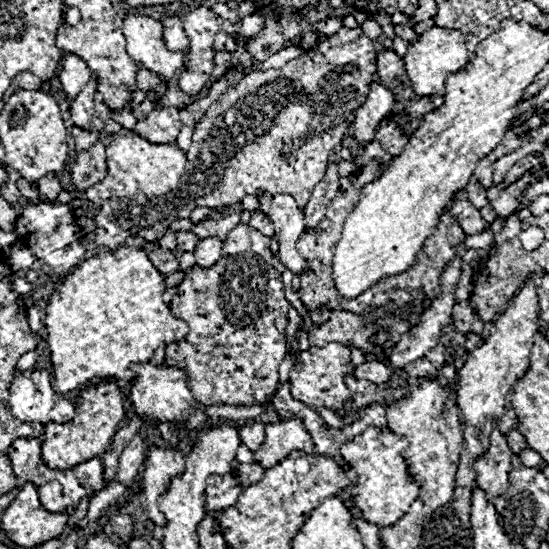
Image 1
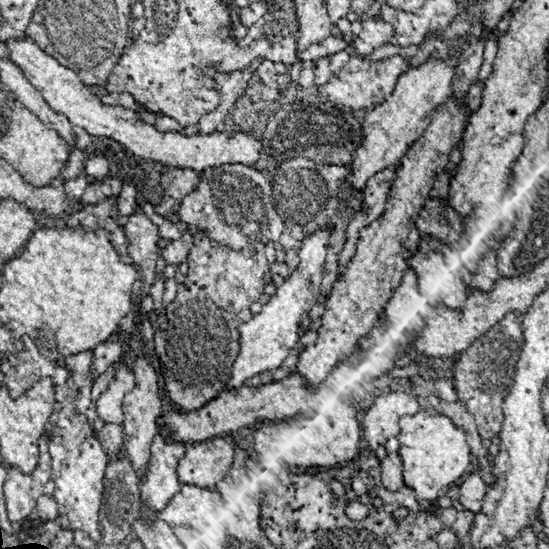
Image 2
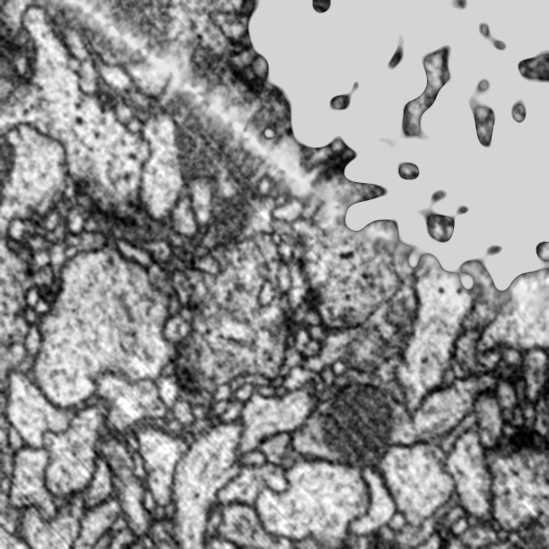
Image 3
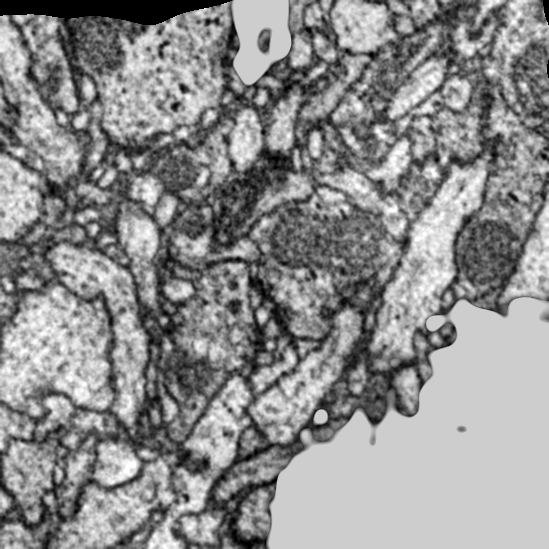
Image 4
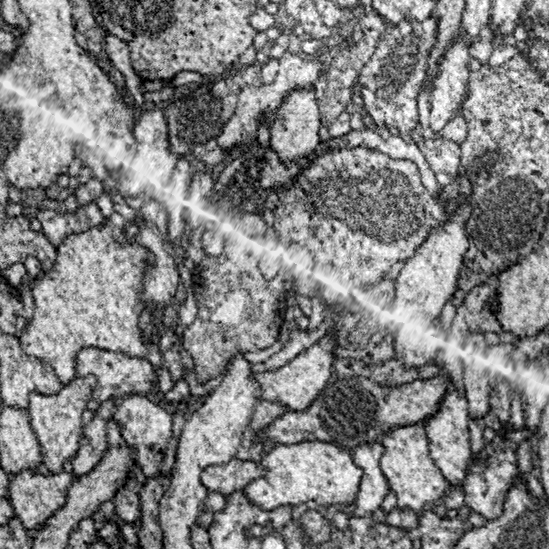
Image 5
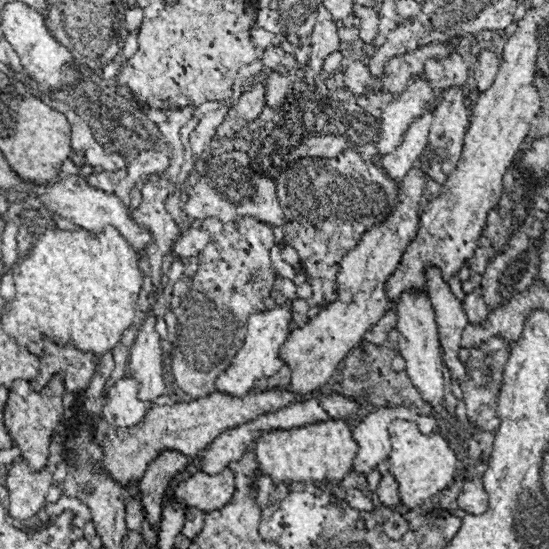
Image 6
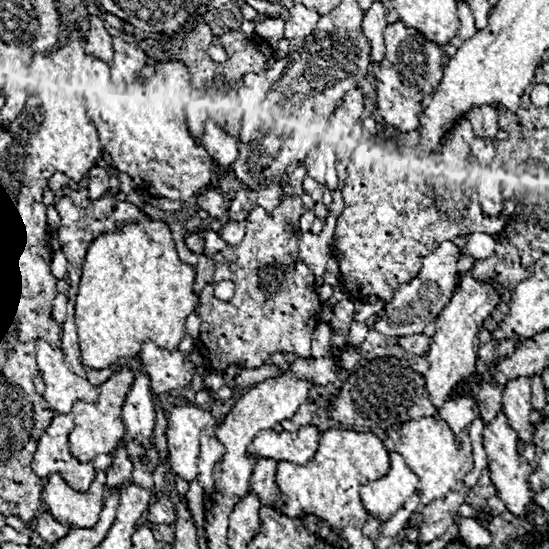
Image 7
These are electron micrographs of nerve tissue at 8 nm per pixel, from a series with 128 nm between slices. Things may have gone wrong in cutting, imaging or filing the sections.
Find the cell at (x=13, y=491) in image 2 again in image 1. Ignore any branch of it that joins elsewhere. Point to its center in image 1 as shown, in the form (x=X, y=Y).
(x=27, y=523)

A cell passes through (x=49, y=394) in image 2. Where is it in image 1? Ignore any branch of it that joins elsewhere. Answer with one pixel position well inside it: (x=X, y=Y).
(x=100, y=411)

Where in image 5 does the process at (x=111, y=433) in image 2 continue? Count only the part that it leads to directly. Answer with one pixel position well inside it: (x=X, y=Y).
(x=89, y=492)

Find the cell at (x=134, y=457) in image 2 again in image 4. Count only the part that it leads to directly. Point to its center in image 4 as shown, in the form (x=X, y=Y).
(x=87, y=273)

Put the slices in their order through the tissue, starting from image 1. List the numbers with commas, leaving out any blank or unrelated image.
1, 7, 3, 5, 4, 6, 2

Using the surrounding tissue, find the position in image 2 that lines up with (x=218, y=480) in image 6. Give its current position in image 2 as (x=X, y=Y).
(x=213, y=486)

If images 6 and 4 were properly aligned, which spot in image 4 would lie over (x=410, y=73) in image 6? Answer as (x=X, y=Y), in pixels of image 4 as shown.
(x=378, y=111)

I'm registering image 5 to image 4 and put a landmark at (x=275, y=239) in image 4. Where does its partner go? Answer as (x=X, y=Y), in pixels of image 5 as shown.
(x=295, y=193)

